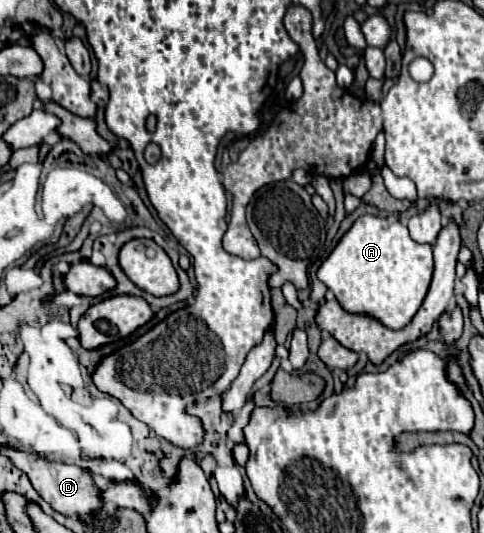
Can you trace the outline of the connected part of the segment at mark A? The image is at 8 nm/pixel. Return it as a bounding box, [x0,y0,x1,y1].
[317,214,433,330]

